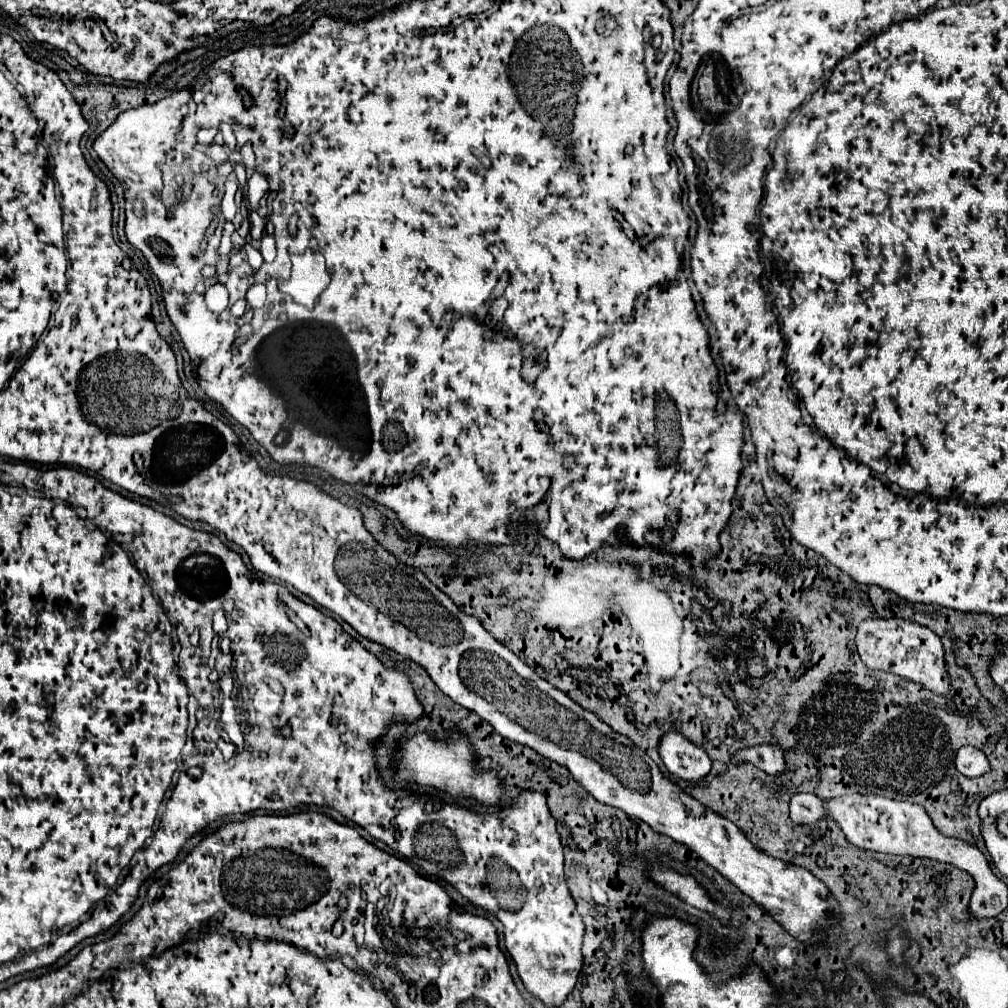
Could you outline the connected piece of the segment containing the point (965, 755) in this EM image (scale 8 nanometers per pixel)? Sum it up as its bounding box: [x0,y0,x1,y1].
[956,745,990,777]

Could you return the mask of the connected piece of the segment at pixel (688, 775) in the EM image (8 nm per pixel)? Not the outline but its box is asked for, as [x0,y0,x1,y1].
[660,731,712,781]

